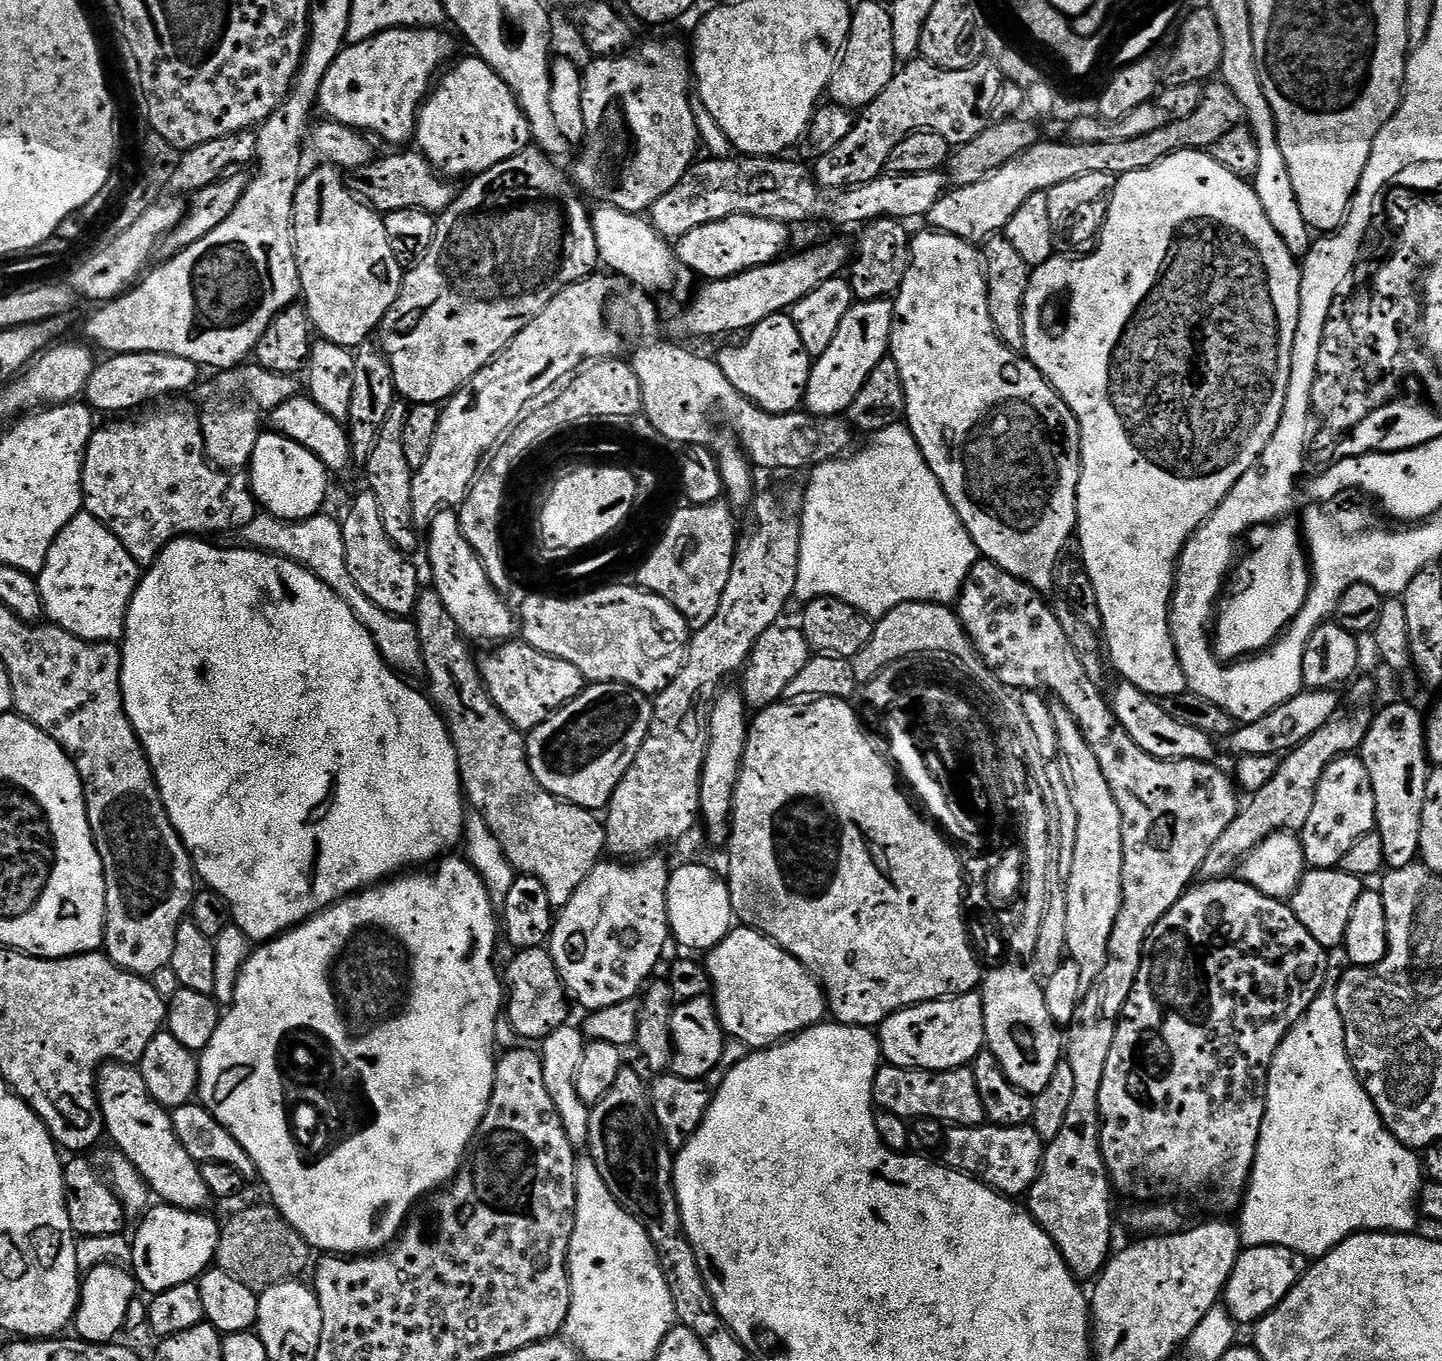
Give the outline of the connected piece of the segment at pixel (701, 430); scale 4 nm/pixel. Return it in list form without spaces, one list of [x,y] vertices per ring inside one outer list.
[[[644,344],[637,350],[633,356],[630,356],[630,363],[634,374],[638,376],[638,386],[642,386],[642,412],[650,420],[654,429],[657,430],[657,434],[661,441],[669,440],[672,444],[686,444],[685,446],[693,445],[711,445],[712,440],[712,415],[715,414],[716,408],[724,415],[726,423],[732,427],[732,432],[735,439],[738,441],[743,453],[748,457],[749,461],[757,469],[760,468],[805,468],[805,470],[811,470],[816,465],[826,462],[827,460],[839,460],[849,451],[848,447],[852,444],[852,435],[854,435],[854,429],[847,419],[838,416],[813,416],[811,412],[807,410],[797,410],[794,412],[767,412],[762,410],[753,400],[748,400],[741,394],[737,388],[730,384],[730,378],[726,378],[726,374],[722,374],[722,370],[719,368],[717,361],[710,358],[707,360],[704,356],[695,356],[692,352],[687,352],[684,348],[679,348],[676,344]]]

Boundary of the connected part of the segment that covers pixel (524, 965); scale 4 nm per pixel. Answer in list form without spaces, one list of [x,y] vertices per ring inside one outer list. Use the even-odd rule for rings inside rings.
[[[547,947],[521,948],[513,956],[516,957],[508,964],[508,976],[506,972],[506,1020],[508,1016],[509,1026],[524,1039],[521,1041],[542,1042],[551,1032],[569,1023],[570,997]]]

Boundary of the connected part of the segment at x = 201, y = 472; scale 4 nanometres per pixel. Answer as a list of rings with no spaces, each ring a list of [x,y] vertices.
[[[160,408],[157,412],[148,412],[137,420],[132,418],[116,418],[113,424],[105,428],[97,427],[93,431],[88,449],[84,455],[84,473],[82,474],[82,490],[84,491],[83,511],[95,516],[98,522],[102,523],[112,532],[115,538],[129,551],[130,557],[134,558],[140,566],[150,566],[160,556],[162,549],[171,540],[181,538],[216,538],[219,532],[239,533],[255,518],[258,511],[256,496],[252,492],[252,482],[247,471],[221,471],[209,463],[204,452],[203,432],[200,429],[200,417],[196,412],[192,413],[188,408]]]

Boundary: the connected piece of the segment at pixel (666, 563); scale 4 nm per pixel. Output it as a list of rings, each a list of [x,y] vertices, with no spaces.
[[[715,502],[680,512],[665,536],[664,543],[640,573],[639,587],[661,595],[689,622],[703,622],[718,614],[718,602],[730,582],[730,570],[736,557],[738,528],[733,509],[727,503]]]

